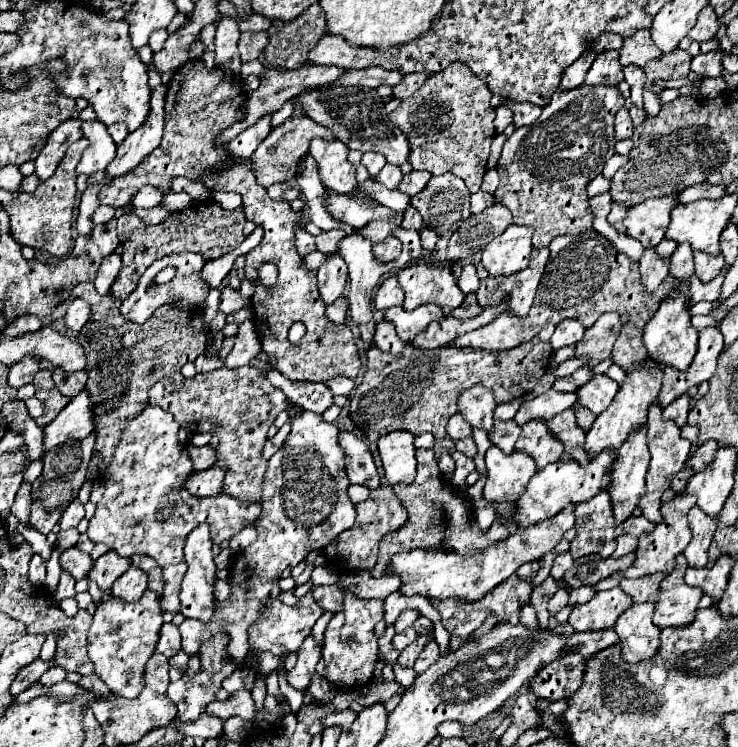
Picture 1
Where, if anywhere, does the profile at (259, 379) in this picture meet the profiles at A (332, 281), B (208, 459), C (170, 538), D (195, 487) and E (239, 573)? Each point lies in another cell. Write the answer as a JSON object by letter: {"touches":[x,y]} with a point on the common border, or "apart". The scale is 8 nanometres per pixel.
{"A":"apart","B":{"touches":[216,456]},"C":{"touches":[167,411]},"D":{"touches":[224,475]},"E":{"touches":[262,481]}}

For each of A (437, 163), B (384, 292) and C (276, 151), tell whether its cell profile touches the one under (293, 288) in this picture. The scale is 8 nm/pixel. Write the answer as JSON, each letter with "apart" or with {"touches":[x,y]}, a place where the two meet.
{"A":"apart","B":"apart","C":{"touches":[261,184]}}

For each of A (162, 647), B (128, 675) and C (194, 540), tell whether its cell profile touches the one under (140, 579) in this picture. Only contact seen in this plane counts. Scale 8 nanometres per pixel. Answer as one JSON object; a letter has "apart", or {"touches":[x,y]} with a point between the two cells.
{"A":"apart","B":{"touches":[130,601]},"C":"apart"}

